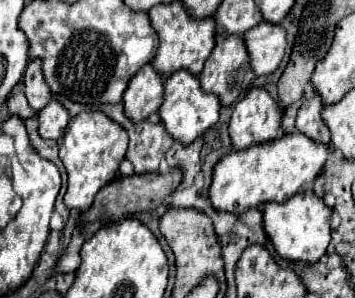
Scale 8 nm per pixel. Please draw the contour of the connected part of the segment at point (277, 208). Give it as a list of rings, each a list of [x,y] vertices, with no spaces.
[[[307,191],[305,195],[293,195],[285,203],[267,203],[267,207],[263,207],[263,215],[265,231],[281,257],[289,261],[317,263],[327,253],[331,243],[331,209],[327,209],[323,199],[313,191]]]

